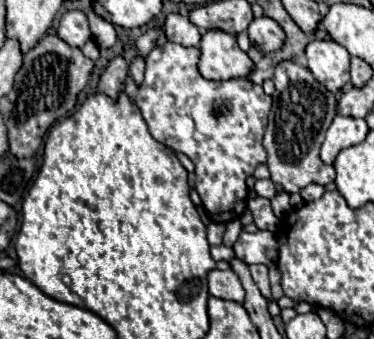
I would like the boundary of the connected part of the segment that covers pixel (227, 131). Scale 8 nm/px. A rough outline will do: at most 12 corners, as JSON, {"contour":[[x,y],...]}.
{"contour":[[198,47],[146,57],[136,105],[196,165],[216,223],[240,219],[266,163],[272,99],[208,81]]}

